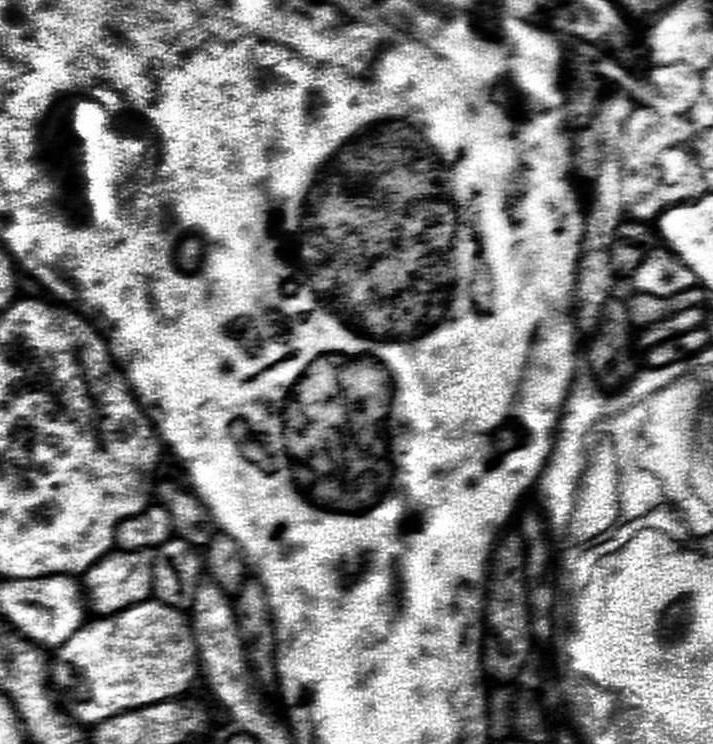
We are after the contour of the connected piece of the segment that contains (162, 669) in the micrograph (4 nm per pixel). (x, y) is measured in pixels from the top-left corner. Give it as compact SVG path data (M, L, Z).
M149 602L146 604L137 604L136 607L128 608L125 612L120 612L116 616L100 618L95 622L97 624L89 623L87 626L81 628L80 632L74 634L74 638L67 640L58 652L61 662L64 663L74 675L76 675L76 680L80 683L81 717L79 716L79 719L83 721L85 725L89 724L88 726L95 726L101 724L104 720L120 716L124 712L133 712L139 708L161 704L164 700L175 700L183 697L183 692L195 682L196 672L198 676L198 649L196 647L196 637L193 633L189 617L185 615L181 609L171 608L170 606L166 606L159 602Z

